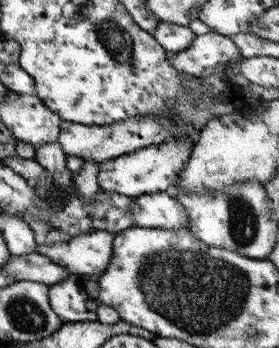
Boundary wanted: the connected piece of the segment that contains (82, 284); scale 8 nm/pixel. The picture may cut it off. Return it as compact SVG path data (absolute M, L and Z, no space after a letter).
M71 273L48 286L50 309L63 323L95 321L98 282L87 274Z

